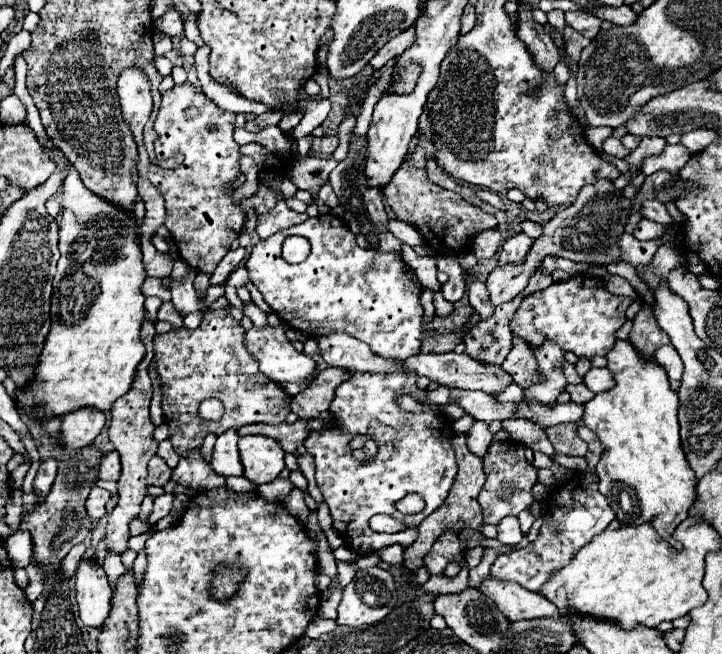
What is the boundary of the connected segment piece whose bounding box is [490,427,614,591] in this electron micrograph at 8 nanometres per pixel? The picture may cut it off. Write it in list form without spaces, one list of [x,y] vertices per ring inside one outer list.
[[[580,427],[580,437],[588,443],[586,473],[576,473],[562,487],[554,489],[548,495],[548,509],[544,513],[544,523],[540,527],[538,539],[534,543],[528,543],[522,549],[500,555],[492,565],[492,571],[490,571],[492,577],[514,581],[514,583],[522,585],[524,589],[538,591],[542,587],[542,583],[546,579],[550,579],[552,571],[556,571],[558,567],[564,567],[576,555],[578,549],[582,549],[586,543],[590,543],[614,519],[614,511],[610,509],[606,497],[598,491],[596,465],[600,461],[604,447],[602,447],[598,435],[592,433],[588,427]]]

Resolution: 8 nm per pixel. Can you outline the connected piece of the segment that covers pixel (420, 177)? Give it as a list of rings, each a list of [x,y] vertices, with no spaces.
[[[416,147],[414,153],[408,155],[408,159],[393,175],[392,181],[384,189],[382,195],[386,197],[388,205],[392,207],[394,217],[416,227],[416,231],[424,237],[424,243],[428,243],[428,247],[436,255],[442,255],[442,257],[456,255],[458,257],[458,255],[470,253],[472,239],[482,231],[496,229],[496,219],[494,219],[494,215],[488,215],[482,209],[464,201],[458,193],[432,183],[426,175],[426,161],[428,161],[426,149]]]

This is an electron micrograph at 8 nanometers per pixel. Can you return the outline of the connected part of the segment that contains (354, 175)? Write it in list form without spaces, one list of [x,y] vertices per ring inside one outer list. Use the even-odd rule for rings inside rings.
[[[352,133],[350,141],[350,151],[348,157],[336,165],[336,169],[330,173],[330,187],[334,189],[336,197],[340,199],[340,207],[346,211],[344,221],[348,223],[348,229],[356,235],[356,241],[360,247],[366,249],[376,249],[376,251],[402,251],[402,243],[388,231],[388,215],[384,211],[382,195],[378,189],[368,187],[366,177],[364,177],[364,167],[366,167],[366,137],[356,137]]]

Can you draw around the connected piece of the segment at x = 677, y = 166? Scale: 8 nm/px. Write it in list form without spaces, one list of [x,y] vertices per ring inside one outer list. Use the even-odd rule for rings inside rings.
[[[680,143],[678,145],[666,145],[662,153],[650,155],[650,157],[644,159],[642,173],[644,175],[652,175],[658,169],[666,169],[670,173],[680,171],[690,155],[692,155],[692,151],[688,147],[684,147],[684,145],[680,145]]]

